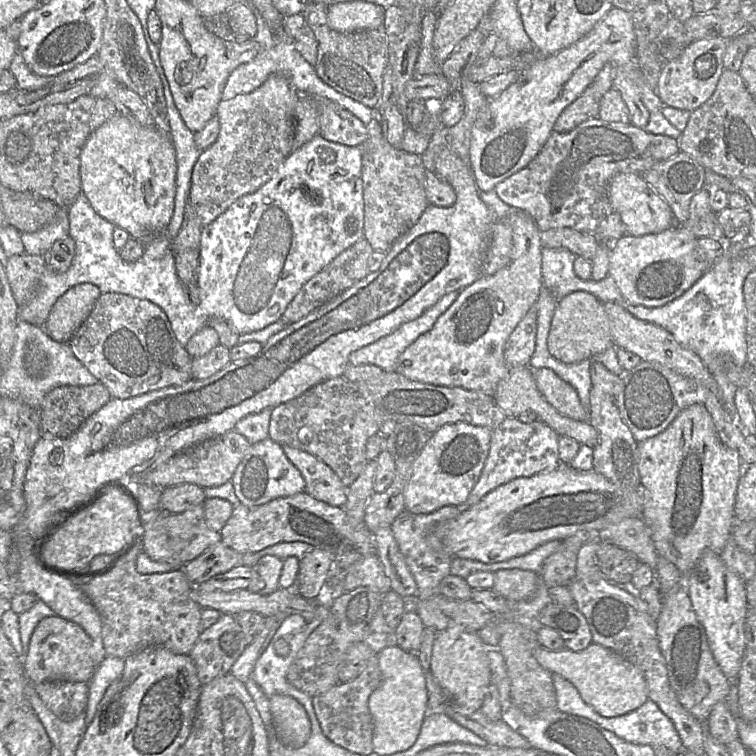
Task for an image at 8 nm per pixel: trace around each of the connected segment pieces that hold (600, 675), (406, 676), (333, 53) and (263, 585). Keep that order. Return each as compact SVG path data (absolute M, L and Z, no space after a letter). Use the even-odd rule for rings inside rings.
M592 642L579 652L565 647L550 651L538 644L534 657L544 669L571 682L582 699L603 717L623 716L642 706L648 699L642 671L622 655L600 644Z
M388 645L378 653L381 681L370 695L368 706L373 718L373 752L391 755L409 749L416 741L428 714L425 672L417 655L396 645Z
M316 2L302 13L318 41L314 64L319 78L337 92L370 108L379 104L383 93L383 74L389 63L389 41L385 25L353 32L338 32L328 23L330 5Z
M265 555L252 567L252 578L249 591L268 595L279 588L279 578L283 568L283 561L273 555Z

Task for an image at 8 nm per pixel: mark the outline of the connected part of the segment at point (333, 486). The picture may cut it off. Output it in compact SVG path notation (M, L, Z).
M288 445L281 446L287 458L302 474L304 491L308 495L331 506L343 507L347 488L327 464L308 452Z

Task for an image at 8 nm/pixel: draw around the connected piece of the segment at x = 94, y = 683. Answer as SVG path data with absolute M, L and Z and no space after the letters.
M106 656L95 668L88 684L88 701L85 709L86 727L93 719L108 686L123 672L124 659Z

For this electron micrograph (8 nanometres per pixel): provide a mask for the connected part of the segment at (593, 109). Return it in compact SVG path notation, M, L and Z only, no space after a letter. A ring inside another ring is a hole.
M592 86L564 109L554 124L553 130L564 133L573 130L582 122L598 116L599 101L595 99Z

